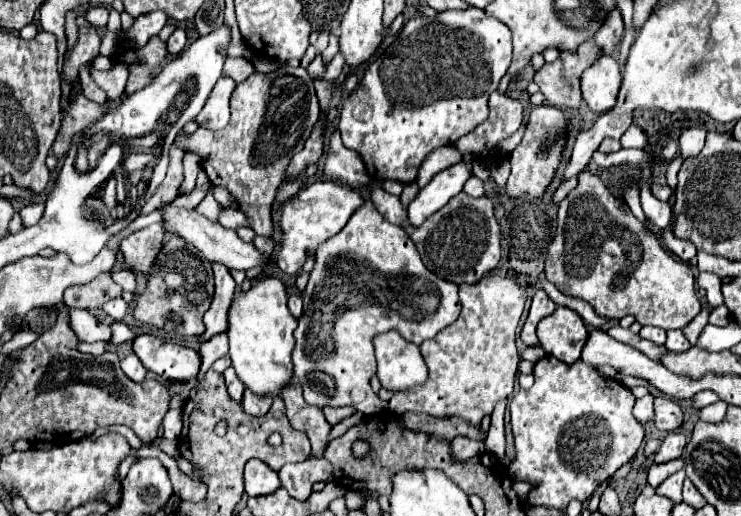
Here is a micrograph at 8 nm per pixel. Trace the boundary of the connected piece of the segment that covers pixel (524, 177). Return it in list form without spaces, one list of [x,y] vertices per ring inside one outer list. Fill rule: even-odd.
[[[537,106],[531,110],[527,122],[525,122],[525,134],[521,144],[511,152],[511,176],[505,186],[505,196],[507,198],[521,198],[525,194],[533,198],[543,198],[545,190],[549,188],[551,180],[557,174],[559,162],[561,162],[561,152],[563,152],[563,138],[561,134],[566,128],[567,118],[563,110],[555,106]],[[549,148],[549,150],[545,150]]]

